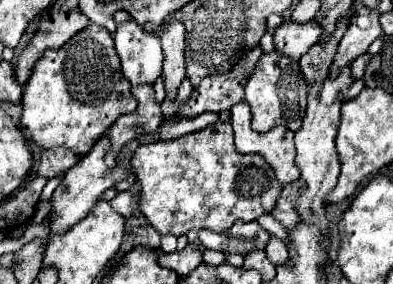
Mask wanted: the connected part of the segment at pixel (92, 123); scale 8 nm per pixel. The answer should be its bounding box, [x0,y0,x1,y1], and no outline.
[21,25,137,157]

